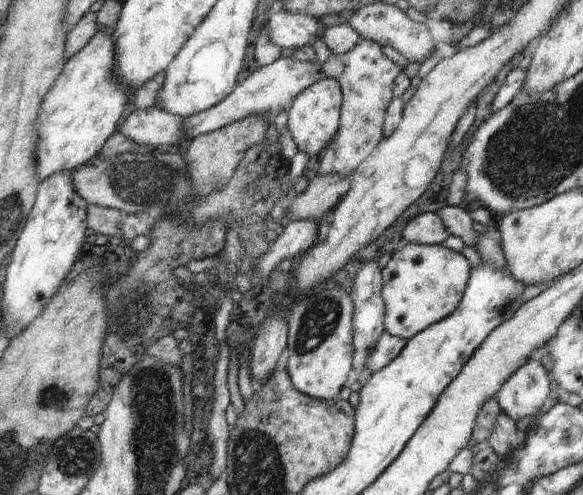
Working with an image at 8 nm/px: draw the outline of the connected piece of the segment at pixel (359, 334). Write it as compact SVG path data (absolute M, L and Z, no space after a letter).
M378 257L372 263L368 262L356 273L356 281L350 285L350 299L353 303L353 360L351 363L352 379L359 381L362 386L371 376L367 368L367 360L380 336L385 331L385 303L381 296L381 270L378 268Z

